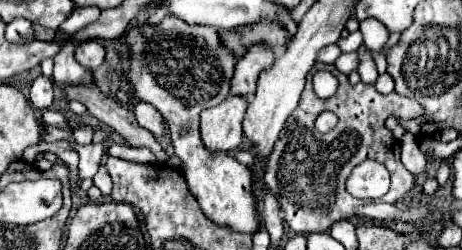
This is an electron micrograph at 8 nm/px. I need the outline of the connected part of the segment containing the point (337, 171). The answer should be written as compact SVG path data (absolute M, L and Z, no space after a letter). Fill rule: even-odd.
M316 63L306 76L306 88L302 92L300 104L286 120L286 126L282 128L278 142L274 144L274 150L266 162L264 172L264 184L276 196L280 208L284 210L286 224L294 232L310 234L330 230L330 226L338 220L350 220L356 208L368 204L368 200L352 198L346 190L346 178L350 176L352 168L364 162L366 158L374 158L386 164L392 176L392 186L386 198L388 204L396 204L406 194L410 194L416 186L416 180L402 166L400 144L392 136L392 132L384 126L384 122L388 116L394 116L398 122L402 122L418 118L423 113L423 107L416 100L410 100L396 92L384 96L376 92L374 86L364 82L352 86L348 82L348 76L338 72L336 66ZM320 70L332 72L340 80L338 92L328 100L322 100L314 94L312 79ZM322 110L332 110L340 118L340 122L326 134L318 132L314 126L314 120Z

